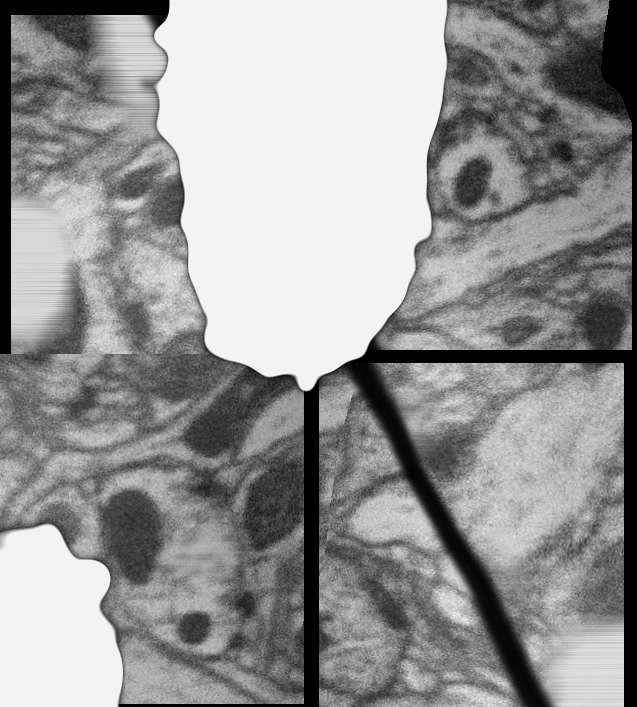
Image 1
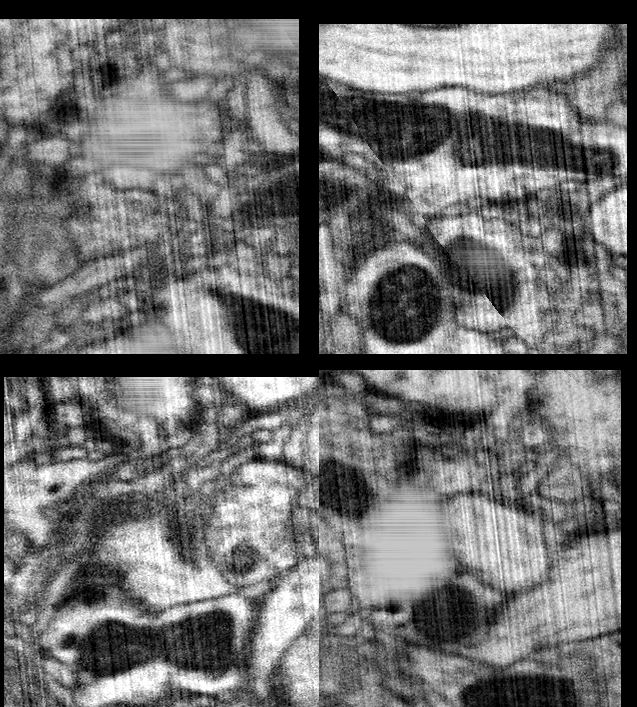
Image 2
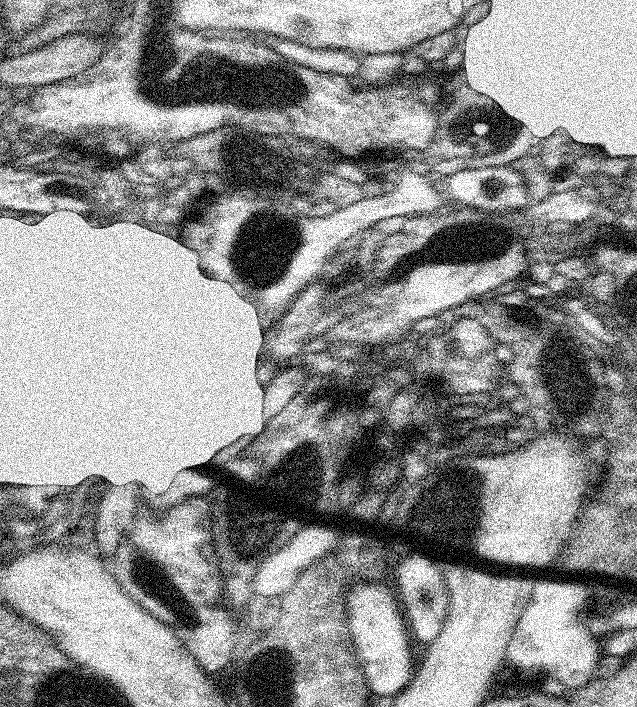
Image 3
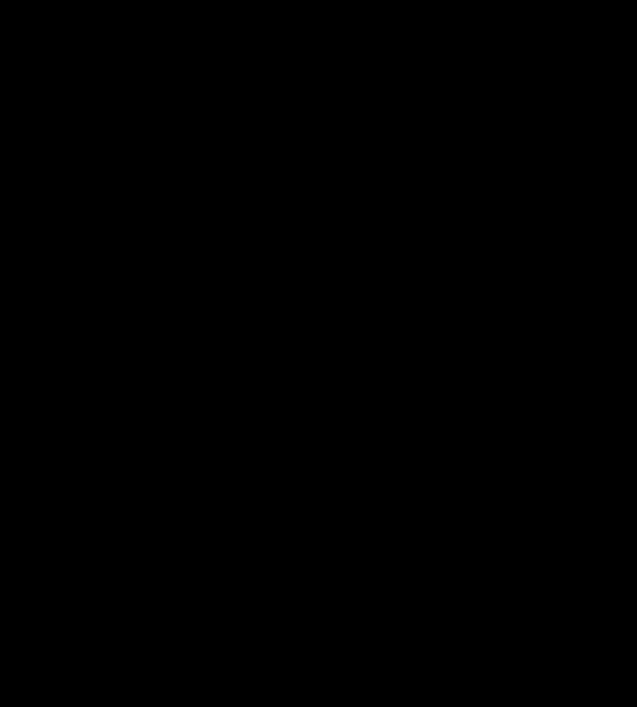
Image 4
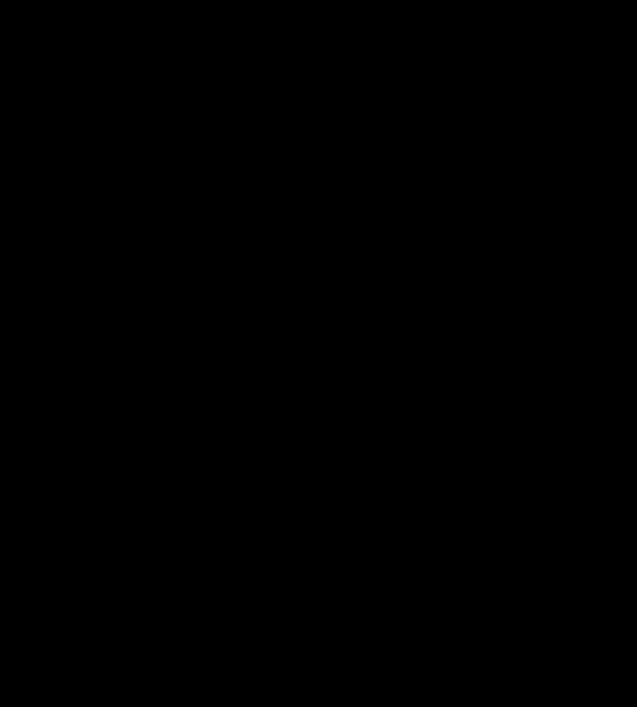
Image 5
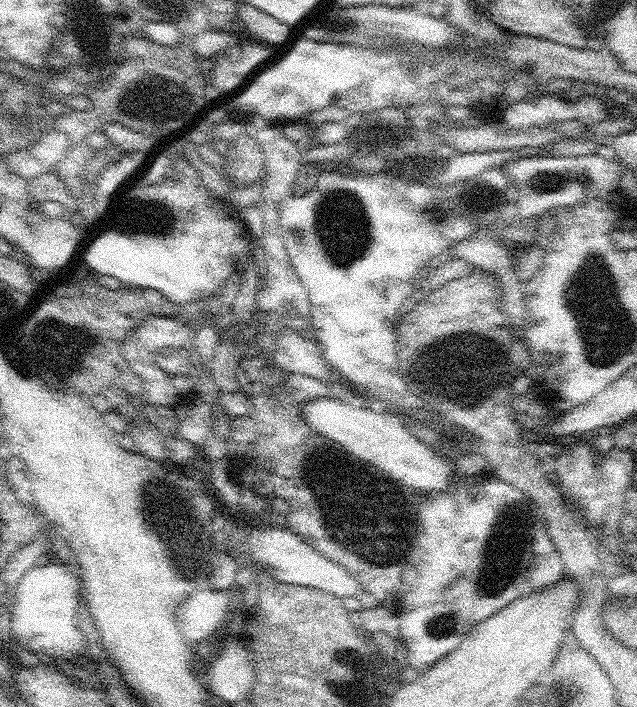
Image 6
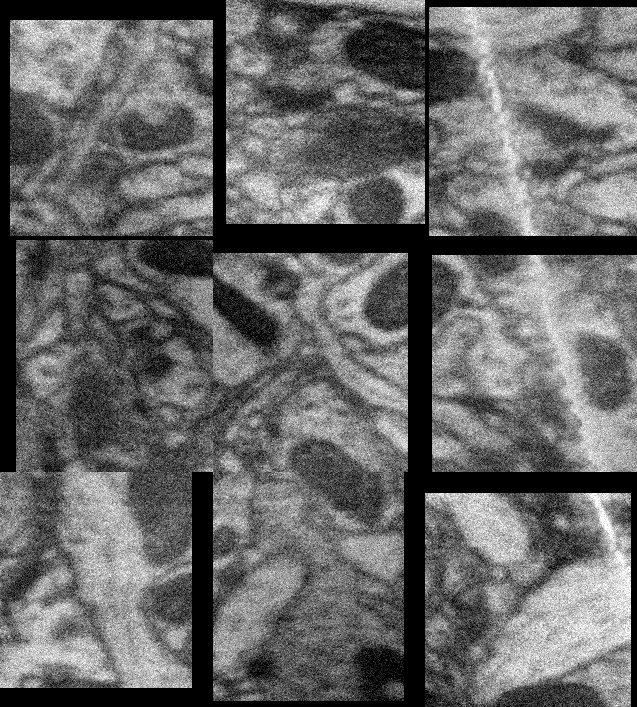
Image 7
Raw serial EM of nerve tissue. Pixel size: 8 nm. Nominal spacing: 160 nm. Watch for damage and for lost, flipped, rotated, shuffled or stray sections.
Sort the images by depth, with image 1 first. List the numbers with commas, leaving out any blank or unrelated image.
1, 6, 3, 7, 2

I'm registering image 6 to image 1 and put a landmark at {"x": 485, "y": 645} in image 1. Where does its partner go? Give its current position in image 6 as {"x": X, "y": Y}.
{"x": 154, "y": 646}

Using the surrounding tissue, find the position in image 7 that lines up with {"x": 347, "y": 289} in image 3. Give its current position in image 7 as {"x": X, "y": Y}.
{"x": 262, "y": 299}

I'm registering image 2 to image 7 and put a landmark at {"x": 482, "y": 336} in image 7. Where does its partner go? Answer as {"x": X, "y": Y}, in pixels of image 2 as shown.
{"x": 465, "y": 345}

